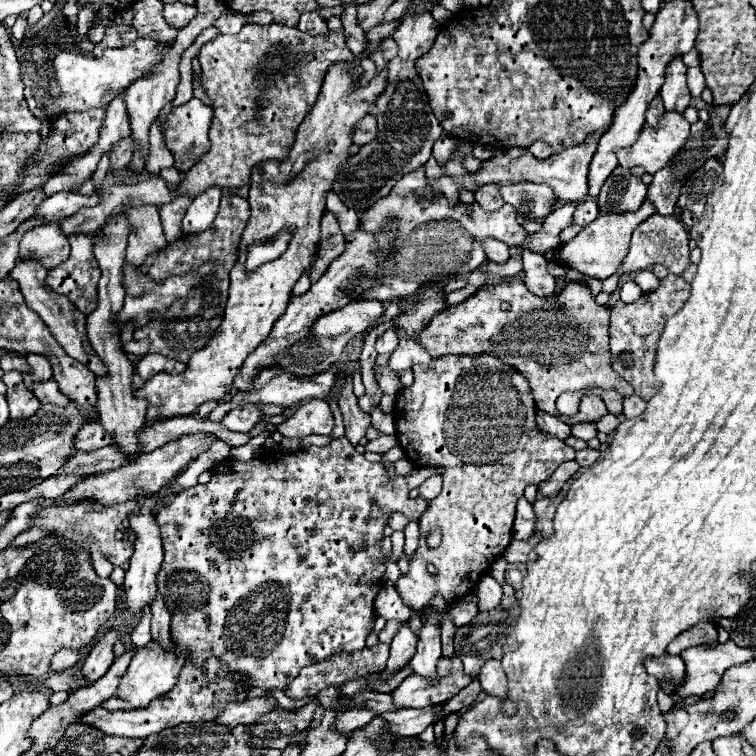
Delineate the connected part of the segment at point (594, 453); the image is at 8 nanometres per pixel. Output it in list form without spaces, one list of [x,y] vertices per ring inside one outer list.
[[[593,448],[579,450],[577,456],[575,456],[575,460],[577,460],[581,466],[591,466],[597,458],[599,458],[599,450],[593,450]]]

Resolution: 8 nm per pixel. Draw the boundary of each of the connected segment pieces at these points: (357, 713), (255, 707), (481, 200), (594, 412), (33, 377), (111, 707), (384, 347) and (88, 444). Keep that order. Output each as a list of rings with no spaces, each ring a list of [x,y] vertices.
[[[352,709],[340,714],[335,725],[341,734],[348,734],[356,728],[363,727],[375,716],[375,712],[367,709]]]
[[[249,698],[243,704],[227,704],[223,716],[219,716],[215,722],[227,724],[227,728],[235,728],[239,724],[257,724],[265,714],[275,710],[279,710],[275,700]]]
[[[487,184],[487,186],[481,186],[477,192],[475,192],[475,200],[485,211],[499,210],[505,200],[499,192],[499,186],[497,184]]]
[[[583,394],[581,402],[579,402],[579,412],[575,416],[563,416],[563,420],[573,426],[579,422],[595,422],[599,418],[603,418],[607,414],[607,406],[603,402],[603,398],[595,396],[595,394]]]
[[[27,354],[27,362],[33,368],[33,374],[25,374],[25,382],[27,388],[31,388],[33,382],[43,382],[49,380],[53,376],[51,372],[51,364],[47,362],[47,356],[39,356],[39,354]]]
[[[113,696],[109,698],[108,700],[104,701],[101,706],[109,711],[115,711],[115,710],[134,710],[135,708],[132,706],[132,704],[125,702],[121,699],[119,699],[116,696]]]
[[[393,324],[391,328],[387,328],[387,330],[377,338],[375,348],[377,348],[379,354],[391,354],[391,352],[395,352],[397,342],[399,342],[399,338],[397,338],[397,326]]]
[[[87,422],[75,436],[73,452],[95,452],[107,444],[111,444],[111,436],[105,434],[103,426],[99,422]]]

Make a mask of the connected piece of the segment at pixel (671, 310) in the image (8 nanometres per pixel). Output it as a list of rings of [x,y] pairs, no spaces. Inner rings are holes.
[[[669,274],[665,280],[661,280],[657,290],[643,294],[637,302],[633,304],[617,302],[617,306],[611,308],[611,326],[609,326],[611,366],[621,378],[625,378],[635,388],[635,394],[645,402],[649,402],[659,390],[659,382],[655,380],[653,374],[657,340],[665,328],[665,320],[673,316],[677,310],[681,310],[683,304],[687,302],[689,290],[691,286],[681,276]]]

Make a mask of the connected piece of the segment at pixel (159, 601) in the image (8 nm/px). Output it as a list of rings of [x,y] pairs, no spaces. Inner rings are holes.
[[[157,594],[155,602],[151,602],[151,610],[153,610],[151,636],[161,644],[165,642],[163,646],[167,646],[167,642],[169,642],[169,610],[167,610],[161,594]]]

